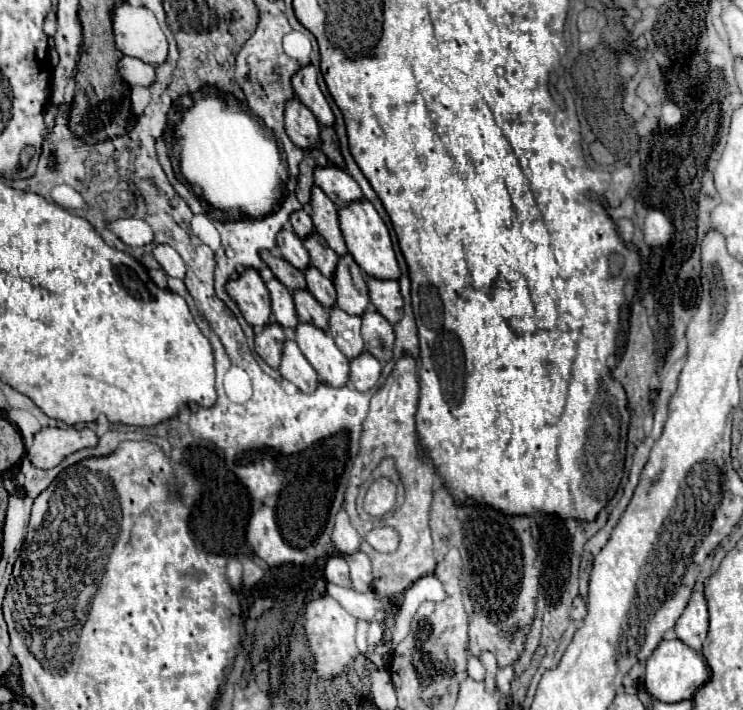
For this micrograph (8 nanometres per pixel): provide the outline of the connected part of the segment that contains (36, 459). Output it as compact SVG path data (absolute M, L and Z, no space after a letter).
M65 427L65 429L41 429L33 445L27 449L27 455L31 463L39 469L53 469L59 465L65 457L73 455L75 451L87 449L87 447L97 447L99 439L95 431L91 429L75 429L75 427Z

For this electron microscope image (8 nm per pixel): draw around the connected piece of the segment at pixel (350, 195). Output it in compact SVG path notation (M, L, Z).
M337 167L317 169L315 171L315 185L321 187L321 191L337 205L337 209L343 209L355 201L363 201L361 187L343 169L337 169Z

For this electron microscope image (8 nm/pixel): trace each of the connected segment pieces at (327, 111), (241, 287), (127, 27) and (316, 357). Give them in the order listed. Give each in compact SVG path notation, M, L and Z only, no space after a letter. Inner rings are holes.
M313 65L301 67L299 73L295 75L293 89L295 89L295 97L315 115L315 119L319 121L321 127L331 127L335 123L333 111L325 99L325 95L319 89L317 83L317 69Z
M247 269L239 279L229 281L225 289L249 325L265 327L271 323L271 297L255 269Z
M119 3L115 17L115 45L123 55L137 57L153 67L167 61L169 45L155 15L147 7Z
M299 323L293 335L323 383L331 387L345 387L349 383L349 359L339 351L329 333L307 323Z

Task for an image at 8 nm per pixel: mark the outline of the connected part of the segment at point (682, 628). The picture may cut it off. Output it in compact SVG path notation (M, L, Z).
M695 591L693 597L689 599L689 605L685 607L683 615L675 625L675 633L685 645L701 653L701 645L707 637L707 629L709 629L707 601L703 597L703 591Z

